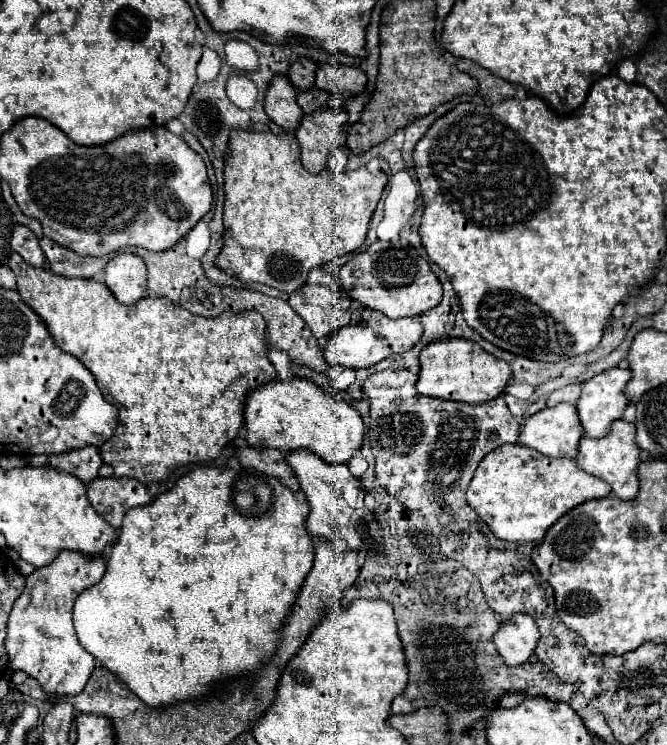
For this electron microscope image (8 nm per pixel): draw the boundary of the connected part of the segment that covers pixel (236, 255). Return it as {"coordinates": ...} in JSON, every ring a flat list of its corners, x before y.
{"coordinates":[[231,130,229,134,229,150,227,150,227,160,225,160,225,244,217,256,217,266,223,270,231,270,235,272,237,278,245,280,245,282,263,282,271,288,277,288,281,292,293,292,295,288,303,286,307,282,307,274,311,272,311,268,317,268,321,264,327,264,347,252,355,252,359,250,359,246,363,244,365,236,367,236,367,228,369,228,369,218,383,194,383,188,387,184,387,174,383,170,379,170,377,174,371,174,365,166,345,172,345,174,333,174,329,168,321,170,319,174,311,174,303,168,303,164,299,162,299,144,293,132,271,132,271,130]]}

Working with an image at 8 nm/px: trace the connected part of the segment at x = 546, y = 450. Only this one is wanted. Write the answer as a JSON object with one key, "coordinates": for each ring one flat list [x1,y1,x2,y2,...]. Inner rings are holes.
{"coordinates":[[563,402,529,416,521,426,519,444,549,458,575,458,581,436,575,406]]}

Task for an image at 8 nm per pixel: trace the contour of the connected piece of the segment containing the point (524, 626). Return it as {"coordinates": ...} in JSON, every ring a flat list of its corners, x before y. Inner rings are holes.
{"coordinates":[[513,614,509,620,499,624,499,630,493,634,493,644,497,646,499,656,509,666,519,666,529,660,539,640,539,628,535,620,527,614]]}

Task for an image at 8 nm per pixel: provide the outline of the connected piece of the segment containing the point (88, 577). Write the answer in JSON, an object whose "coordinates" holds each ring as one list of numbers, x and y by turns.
{"coordinates":[[59,552,51,564,47,564,43,568,35,568,35,572,27,576,25,590,15,600,13,610,9,614,9,622,7,622,5,646,7,646,11,670,23,670,29,676,37,678,45,692,55,692,55,694,79,694,79,692,83,692,83,688,85,688,85,684,87,684,87,680,95,668,95,658,79,644,75,628,73,628,71,612,73,612,75,598,87,586,97,584,103,574,105,574,103,556,85,556,81,552]]}

